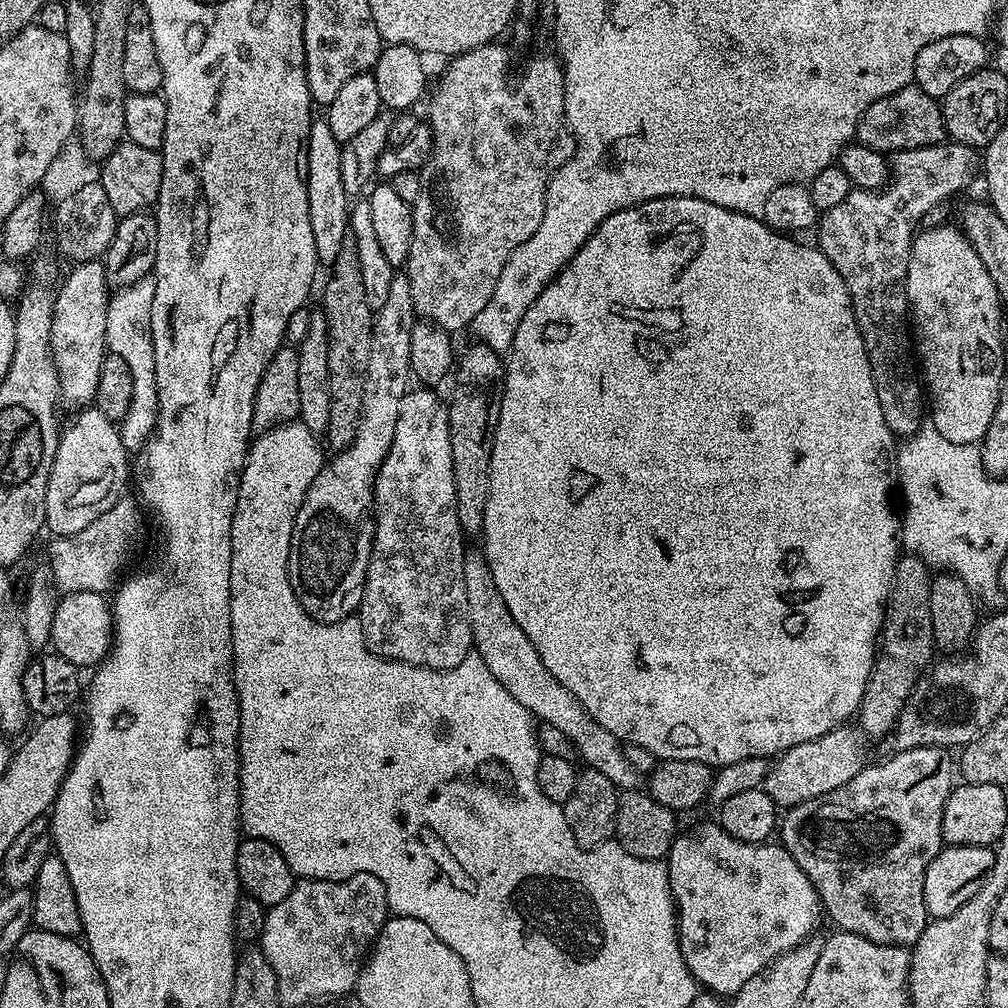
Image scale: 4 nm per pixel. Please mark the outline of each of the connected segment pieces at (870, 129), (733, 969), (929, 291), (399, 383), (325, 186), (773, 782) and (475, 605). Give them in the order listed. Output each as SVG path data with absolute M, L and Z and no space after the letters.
M909 86L892 96L878 98L862 114L856 127L855 139L876 152L891 154L907 148L927 148L945 139L944 109L937 97L926 94L918 87Z
M712 822L712 824L696 824L689 832L681 831L667 854L668 881L670 882L672 896L676 900L676 929L680 931L682 958L701 989L709 988L710 991L717 992L718 995L725 996L725 998L735 996L737 992L742 990L742 986L746 986L746 982L750 982L750 978L754 978L759 972L763 972L769 964L773 964L782 954L794 950L798 945L809 939L815 933L812 931L815 930L820 916L822 920L822 905L816 887L810 882L810 878L806 878L802 866L798 866L798 862L794 862L794 858L786 851L783 843L772 843L738 842L738 838L730 838L730 834L726 834L726 830L721 828L719 823Z
M947 222L936 228L925 227L913 236L906 290L910 324L918 341L918 368L922 373L927 395L931 397L930 422L936 427L938 434L942 434L942 438L950 442L979 445L986 434L986 426L990 426L990 418L994 418L1002 370L1006 366L1004 324L1000 321L1002 307L994 281L986 272L978 250L974 250L959 227Z
M393 275L386 306L378 309L372 321L373 342L370 344L365 385L362 386L360 420L357 422L356 433L348 447L337 451L334 455L336 457L333 460L331 457L321 468L296 515L288 555L288 580L296 589L297 600L311 614L313 620L321 620L327 624L345 620L359 609L364 597L368 563L376 534L376 474L390 450L390 442L394 442L394 426L398 422L402 398L410 391L410 330L415 316L416 307L410 298L407 275Z
M313 119L306 150L306 190L310 206L310 231L314 233L314 250L321 265L331 266L342 240L350 233L350 198L342 186L342 141L334 138L327 119Z
M841 726L810 742L788 748L775 757L774 763L769 767L762 785L763 790L770 794L780 810L816 800L830 790L838 790L838 786L846 786L846 782L850 782L854 774L866 767L863 742L865 743L861 733L855 727Z
M469 551L465 555L464 581L474 651L482 658L482 662L486 662L490 674L494 674L494 678L498 678L498 682L502 682L502 686L510 690L510 695L522 702L522 706L526 706L526 710L537 721L554 726L554 730L562 730L562 734L570 738L575 753L588 763L585 765L591 771L606 774L606 778L610 778L618 790L637 791L641 787L642 776L630 764L625 745L617 736L610 734L610 730L598 726L582 702L578 702L578 698L574 698L574 694L570 694L570 690L559 684L550 670L546 670L542 658L538 658L538 650L534 650L534 642L526 638L522 626L518 626L510 610L506 610L506 602L502 602L502 594L498 594L498 586L494 586L490 566L479 551Z

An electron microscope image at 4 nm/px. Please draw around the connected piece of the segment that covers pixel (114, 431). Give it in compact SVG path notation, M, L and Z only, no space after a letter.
M85 406L75 413L76 416L68 425L63 425L60 433L60 441L56 447L56 453L54 454L54 462L50 466L50 478L48 479L48 485L46 486L46 502L44 503L44 522L47 531L52 531L53 537L69 536L70 534L78 534L78 530L86 530L86 526L90 526L90 522L94 522L94 518L98 518L102 514L106 514L106 510L110 510L115 506L120 492L124 488L124 479L129 479L130 476L130 452L125 448L122 438L120 437L119 427L110 418L106 418L106 414L102 414L102 410L95 406Z

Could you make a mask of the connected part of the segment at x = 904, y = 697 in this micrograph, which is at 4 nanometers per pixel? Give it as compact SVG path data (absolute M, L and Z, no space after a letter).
M904 554L896 561L892 590L888 593L884 614L884 627L880 629L876 661L858 713L858 728L865 737L884 736L887 732L889 735L895 729L914 686L933 663L932 648L935 649L937 643L934 622L930 622L929 583L930 569L921 556Z

